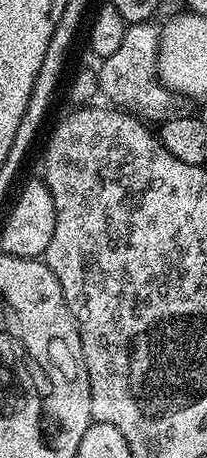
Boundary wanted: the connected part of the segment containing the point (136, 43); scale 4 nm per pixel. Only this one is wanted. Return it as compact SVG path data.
M130 23L121 45L113 55L102 59L99 66L100 93L110 105L133 113L142 121L162 124L178 117L185 100L179 93L162 85L157 77L159 30L154 23Z

